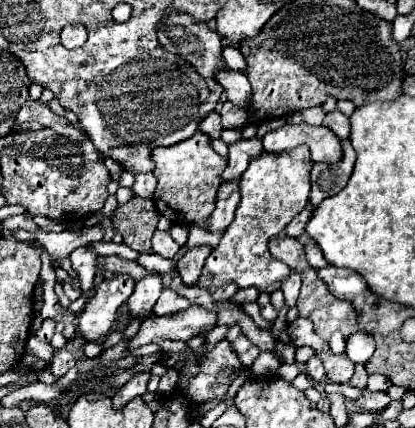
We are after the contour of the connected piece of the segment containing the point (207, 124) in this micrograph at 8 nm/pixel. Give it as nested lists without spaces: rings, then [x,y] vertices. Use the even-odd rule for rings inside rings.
[[[211,112],[211,114],[199,124],[199,130],[201,130],[203,134],[207,134],[211,140],[217,140],[219,134],[221,134],[221,130],[223,130],[223,126],[221,126],[221,116],[219,116],[217,112]]]

